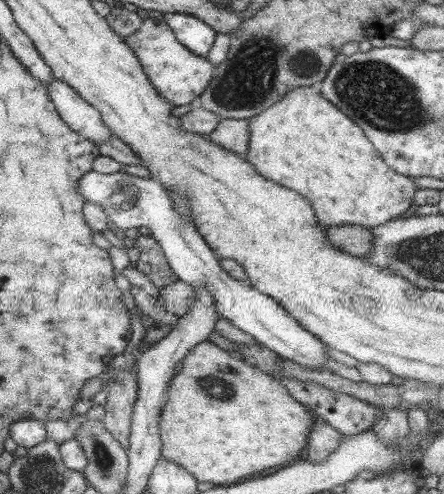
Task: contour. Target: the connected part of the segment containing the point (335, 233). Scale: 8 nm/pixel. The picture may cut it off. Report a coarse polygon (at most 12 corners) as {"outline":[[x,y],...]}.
{"outline":[[335,226],[328,244],[357,258],[373,249],[370,229]]}

